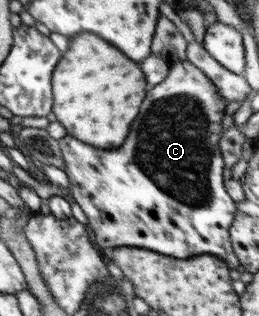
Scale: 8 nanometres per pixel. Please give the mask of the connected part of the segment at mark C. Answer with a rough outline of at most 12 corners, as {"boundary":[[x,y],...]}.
{"boundary":[[186,59],[115,150],[58,140],[100,248],[240,265],[227,100]]}

